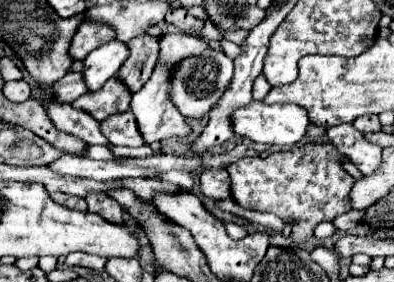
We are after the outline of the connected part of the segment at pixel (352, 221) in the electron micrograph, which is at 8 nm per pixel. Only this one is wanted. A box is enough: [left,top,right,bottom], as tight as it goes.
[332,210,364,230]

